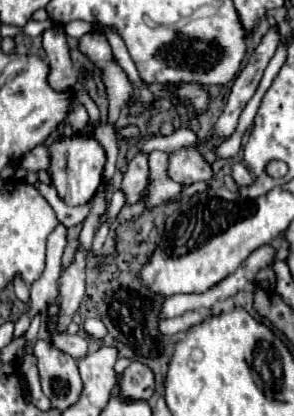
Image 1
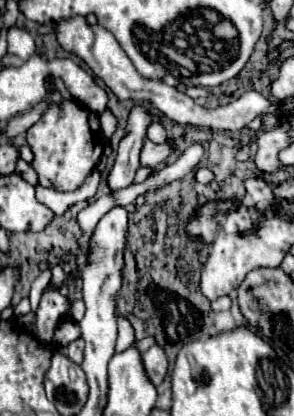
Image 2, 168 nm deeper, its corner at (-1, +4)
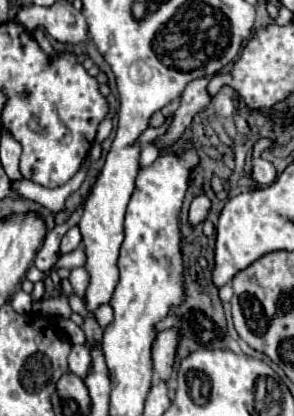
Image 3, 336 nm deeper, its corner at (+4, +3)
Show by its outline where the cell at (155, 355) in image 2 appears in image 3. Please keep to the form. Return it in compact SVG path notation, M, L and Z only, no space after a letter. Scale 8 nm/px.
M167 329L157 333L155 343L153 343L153 369L159 375L161 381L167 381L171 371L173 371L173 361L175 361L175 349L177 349L179 337L177 337L177 329Z

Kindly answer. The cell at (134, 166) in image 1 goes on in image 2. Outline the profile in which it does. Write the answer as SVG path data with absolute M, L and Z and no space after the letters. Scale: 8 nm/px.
M146 140L144 150L140 154L140 162L142 162L142 166L152 166L154 168L156 164L164 162L172 154L172 150L174 150L172 140L166 140L162 144L154 144L154 142Z

